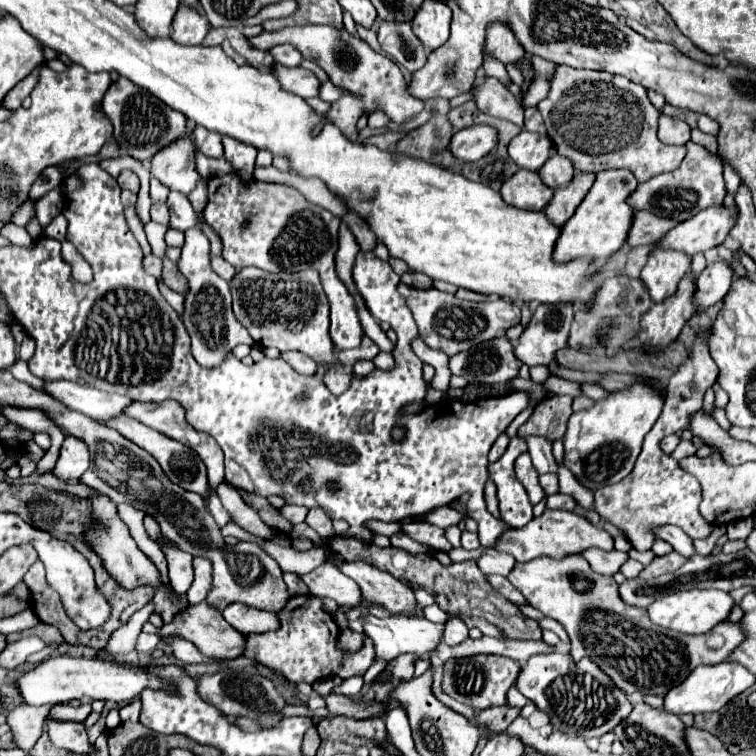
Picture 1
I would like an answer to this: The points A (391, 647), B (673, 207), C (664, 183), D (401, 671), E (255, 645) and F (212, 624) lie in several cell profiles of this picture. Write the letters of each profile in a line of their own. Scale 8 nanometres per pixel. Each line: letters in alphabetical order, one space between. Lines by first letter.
A
B C
D
E
F

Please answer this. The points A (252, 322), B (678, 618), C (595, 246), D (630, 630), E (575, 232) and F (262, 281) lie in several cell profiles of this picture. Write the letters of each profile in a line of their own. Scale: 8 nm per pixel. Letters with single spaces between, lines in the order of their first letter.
A F
B
C E
D

